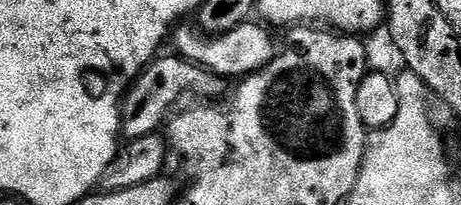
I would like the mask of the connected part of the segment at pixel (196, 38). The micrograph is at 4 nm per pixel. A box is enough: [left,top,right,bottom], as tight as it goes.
[172,20,276,80]

